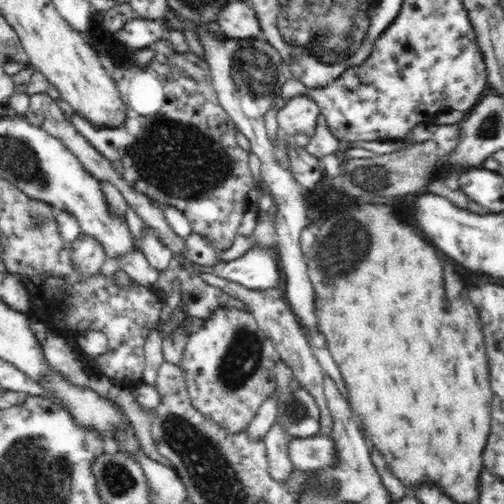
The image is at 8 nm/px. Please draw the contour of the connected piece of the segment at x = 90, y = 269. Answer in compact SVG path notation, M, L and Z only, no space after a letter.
M81 234L71 242L71 245L70 257L72 257L72 263L74 263L78 273L86 276L100 273L106 255L104 254L104 247L100 246L96 239L90 235Z

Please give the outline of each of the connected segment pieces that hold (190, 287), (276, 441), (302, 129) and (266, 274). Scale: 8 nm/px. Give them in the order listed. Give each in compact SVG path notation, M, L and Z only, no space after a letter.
M176 271L176 277L180 280L180 298L185 304L188 316L199 319L210 318L210 313L218 307L236 307L247 310L247 304L232 298L220 288L204 282L200 274L193 275L190 271Z
M277 422L270 427L264 438L270 475L280 483L286 483L289 474L292 474L293 465L288 450L288 442L292 439Z
M308 95L295 96L277 110L279 130L287 136L304 133L311 137L320 113L320 107Z
M251 247L245 254L238 259L226 261L220 265L217 273L228 281L240 283L240 285L252 290L280 289L282 283L282 274L279 268L279 261L274 260L272 247Z

